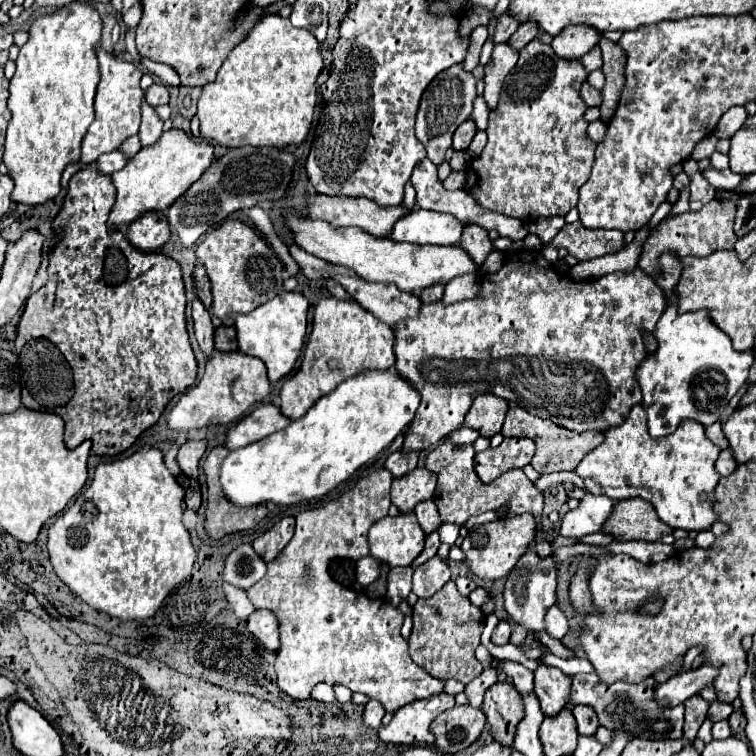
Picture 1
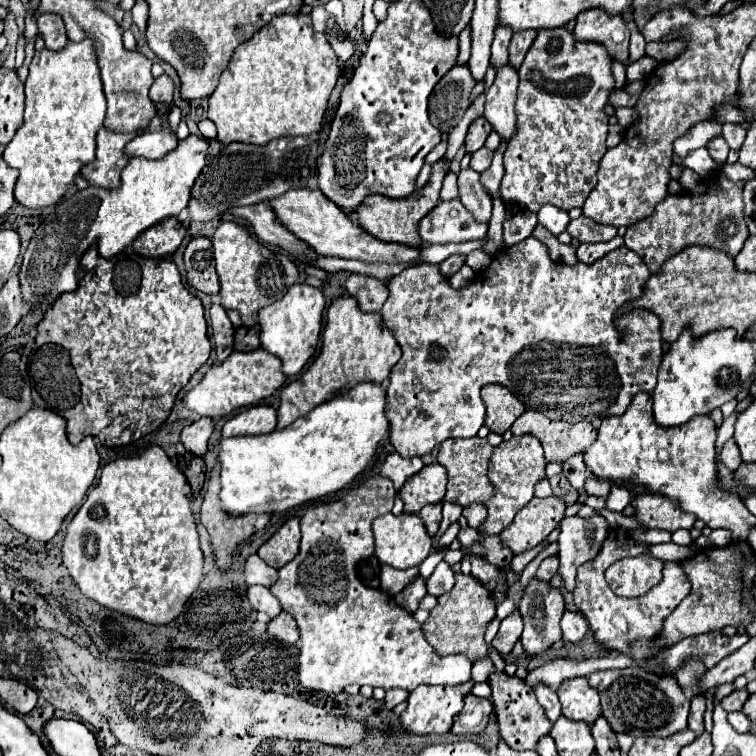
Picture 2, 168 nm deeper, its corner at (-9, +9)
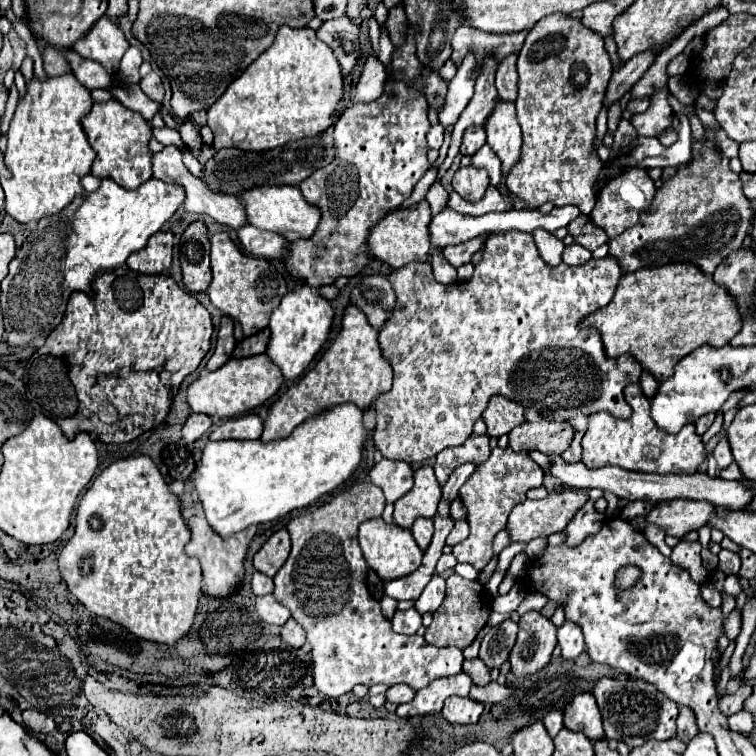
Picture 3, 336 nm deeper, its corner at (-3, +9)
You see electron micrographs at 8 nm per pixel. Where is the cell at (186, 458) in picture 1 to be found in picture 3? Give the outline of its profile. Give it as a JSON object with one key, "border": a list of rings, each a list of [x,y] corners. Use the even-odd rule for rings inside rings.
{"border":[[[190,414],[188,420],[182,426],[182,438],[192,444],[198,438],[202,438],[202,434],[210,428],[210,416],[208,414]]]}

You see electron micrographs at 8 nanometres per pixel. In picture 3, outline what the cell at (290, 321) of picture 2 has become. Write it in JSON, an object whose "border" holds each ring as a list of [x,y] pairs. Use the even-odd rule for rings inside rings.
{"border":[[[308,284],[302,286],[300,290],[288,292],[280,306],[272,312],[270,316],[270,340],[266,354],[272,358],[272,362],[282,370],[286,380],[296,380],[298,376],[304,374],[308,364],[314,360],[318,350],[328,338],[330,326],[332,326],[332,316],[334,310],[326,298],[322,298],[314,288]]]}

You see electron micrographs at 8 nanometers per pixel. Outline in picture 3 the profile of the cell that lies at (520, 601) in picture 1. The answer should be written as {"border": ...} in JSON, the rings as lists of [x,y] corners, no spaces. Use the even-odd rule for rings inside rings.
{"border":[[[538,610],[526,612],[518,626],[518,640],[510,654],[510,664],[516,676],[528,676],[550,662],[556,646],[556,626]]]}

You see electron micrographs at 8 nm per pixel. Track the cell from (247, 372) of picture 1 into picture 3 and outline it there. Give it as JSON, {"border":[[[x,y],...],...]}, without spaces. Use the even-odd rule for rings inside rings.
{"border":[[[258,354],[254,358],[238,358],[238,360],[230,358],[230,362],[226,362],[222,368],[196,378],[188,386],[186,398],[192,412],[230,418],[230,416],[240,416],[264,404],[268,398],[272,398],[278,392],[282,382],[284,382],[282,372],[266,354]]]}

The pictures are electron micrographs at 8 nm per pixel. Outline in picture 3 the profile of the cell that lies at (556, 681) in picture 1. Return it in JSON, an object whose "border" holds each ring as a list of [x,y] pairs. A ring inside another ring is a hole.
{"border":[[[582,692],[572,702],[568,702],[564,708],[564,726],[572,732],[582,732],[592,742],[604,738],[600,710],[592,692]]]}

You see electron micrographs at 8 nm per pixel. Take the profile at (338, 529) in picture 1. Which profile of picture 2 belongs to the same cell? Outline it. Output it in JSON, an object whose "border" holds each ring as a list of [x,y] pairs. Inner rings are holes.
{"border":[[[372,476],[364,480],[358,488],[352,488],[346,496],[334,502],[324,502],[306,510],[300,518],[302,544],[298,556],[278,570],[278,580],[270,592],[280,600],[282,608],[290,612],[300,626],[300,684],[308,690],[320,690],[328,694],[338,694],[350,684],[370,684],[384,690],[404,688],[412,692],[420,684],[464,684],[470,680],[472,662],[464,654],[440,656],[424,638],[422,626],[414,620],[412,614],[396,606],[390,594],[384,594],[380,588],[372,588],[368,578],[376,574],[374,568],[374,538],[372,538],[372,520],[390,512],[396,498],[392,482],[384,476]]]}

